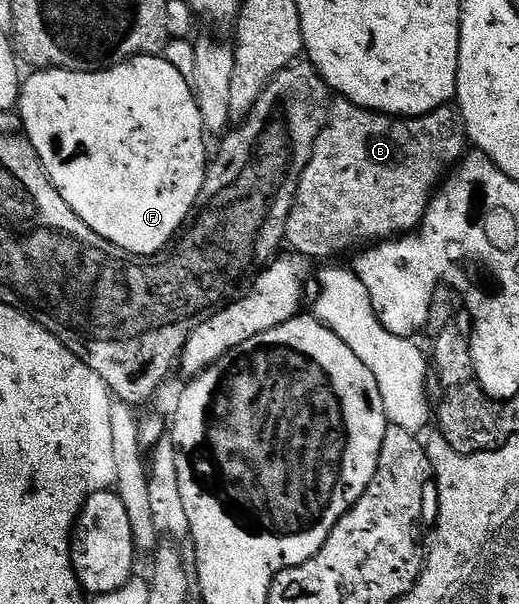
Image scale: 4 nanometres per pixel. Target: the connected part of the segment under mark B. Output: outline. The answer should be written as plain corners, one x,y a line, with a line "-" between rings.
335,98
330,105
326,127
320,133
312,157
300,177
294,208
286,226
289,250
307,260
330,259
353,247
362,249
367,245
377,245
421,228
436,188
467,151
466,123
457,106
447,105
427,115
395,117
379,115
377,111
357,107
347,99

